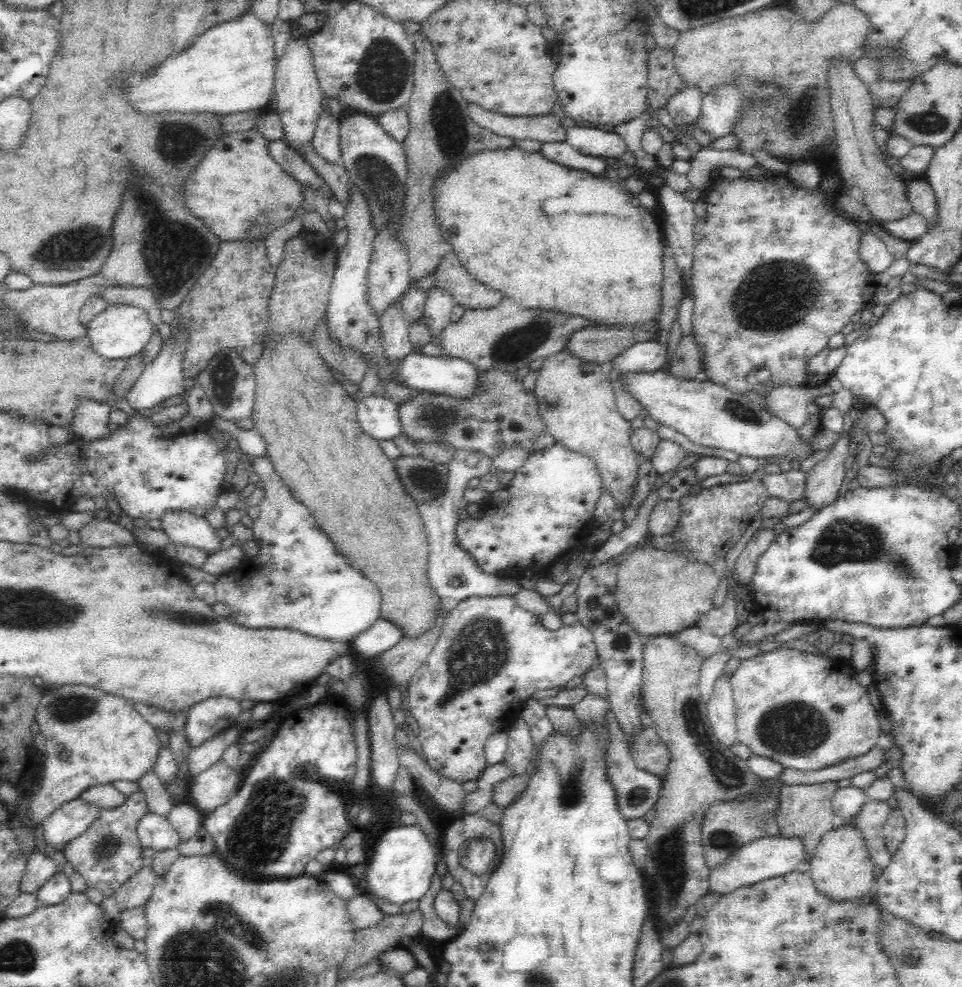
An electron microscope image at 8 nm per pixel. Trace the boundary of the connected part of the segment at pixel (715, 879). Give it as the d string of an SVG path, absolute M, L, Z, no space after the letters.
M766 835L742 845L732 854L731 859L709 871L709 890L720 896L775 876L784 876L794 871L806 872L810 868L811 858L812 855L805 851L805 844L799 836Z

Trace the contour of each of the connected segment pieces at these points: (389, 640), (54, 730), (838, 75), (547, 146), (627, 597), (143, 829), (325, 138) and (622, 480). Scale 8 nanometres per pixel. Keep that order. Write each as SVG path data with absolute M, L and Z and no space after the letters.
M379 618L370 628L358 633L350 643L354 652L369 658L392 648L400 639L402 639L400 627Z
M64 685L47 690L39 702L35 722L46 740L47 759L39 788L28 806L28 818L18 814L14 827L25 852L37 850L34 826L43 823L61 804L94 784L114 780L135 782L155 765L161 750L157 729L132 707L132 701L96 687Z
M833 61L829 70L829 85L831 107L835 125L834 155L838 162L841 178L849 186L859 188L861 200L876 221L892 222L908 216L912 205L907 197L907 180L900 178L886 163L886 154L880 151L876 144L872 127L875 125L874 111L876 105L872 102L869 90L856 75L849 62Z
M566 141L541 143L540 155L548 160L568 168L583 170L594 175L605 176L608 167L603 158L588 156L574 150Z
M652 546L636 550L617 566L617 573L618 609L622 611L622 615L629 621L632 628L643 637L650 634L675 633L696 625L706 612L714 608L714 594L721 582L718 575L714 573L712 565L690 561L684 555L656 550Z
M153 812L146 813L137 824L137 835L143 848L155 851L174 849L180 843L178 832L171 822Z
M322 111L312 145L318 156L332 164L342 164L340 124L330 113Z
M564 349L548 357L548 360L542 364L539 370L534 393L538 401L539 412L546 423L548 432L556 439L556 443L564 445L568 450L579 452L591 458L601 475L603 491L611 494L615 509L624 511L629 508L638 486L638 472L641 462L638 459L637 450L631 444L630 421L626 421L618 412L614 387L604 377L604 365L576 358L570 351Z

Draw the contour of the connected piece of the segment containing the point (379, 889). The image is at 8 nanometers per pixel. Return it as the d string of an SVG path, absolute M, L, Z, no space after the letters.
M418 823L396 825L382 833L376 844L372 860L367 863L365 878L362 881L363 892L371 892L394 904L406 904L412 900L419 901L431 883L440 854L441 828L437 825L436 837L429 837Z

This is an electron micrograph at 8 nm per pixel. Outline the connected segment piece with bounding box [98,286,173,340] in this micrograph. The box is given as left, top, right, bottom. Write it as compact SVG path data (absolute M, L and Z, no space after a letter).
M130 286L130 287L112 287L111 289L104 289L100 294L108 302L117 304L130 304L132 306L140 307L148 313L149 319L155 328L158 328L163 340L170 336L173 330L170 324L163 323L160 320L162 308L149 288Z

